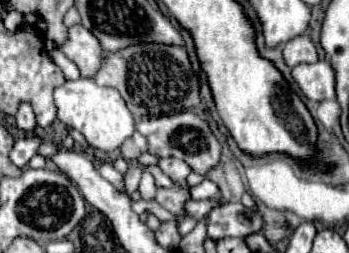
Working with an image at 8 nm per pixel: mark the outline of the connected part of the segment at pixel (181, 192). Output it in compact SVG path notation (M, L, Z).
M178 184L174 188L158 188L158 194L156 194L158 202L180 202L180 214L184 214L182 206L184 206L186 198L190 198L188 190L178 186Z

